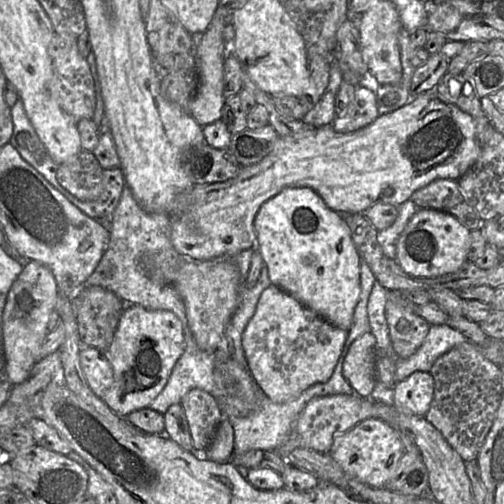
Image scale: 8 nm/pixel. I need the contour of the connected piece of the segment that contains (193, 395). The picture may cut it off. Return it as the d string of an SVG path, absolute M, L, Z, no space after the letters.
M194 388L180 401L188 421L194 450L203 451L210 444L223 414L212 394Z

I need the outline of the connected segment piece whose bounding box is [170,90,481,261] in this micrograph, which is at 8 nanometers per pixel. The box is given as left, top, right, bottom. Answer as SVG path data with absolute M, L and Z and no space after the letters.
M433 90L417 95L401 108L379 115L369 125L351 133L338 133L331 124L327 124L311 131L278 137L267 156L256 164L242 167L236 177L224 182L192 186L171 215L172 245L186 259L197 261L233 257L242 250L254 248L254 220L260 207L286 187L309 187L338 213L363 213L375 204L399 206L415 191L434 180L458 180L462 177L481 153L477 129L477 122L472 116L453 104L441 101Z

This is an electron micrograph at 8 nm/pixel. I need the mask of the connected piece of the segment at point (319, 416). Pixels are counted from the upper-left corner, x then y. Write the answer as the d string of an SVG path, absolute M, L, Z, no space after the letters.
M334 394L312 398L300 413L294 424L294 431L300 435L303 448L329 453L334 440L349 431L359 422L368 419L380 419L396 429L398 413L394 405L388 406L374 401L370 397L356 394Z

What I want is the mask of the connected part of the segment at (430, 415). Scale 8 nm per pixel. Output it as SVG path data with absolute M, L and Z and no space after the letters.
M466 341L441 355L434 362L430 374L435 382L435 391L425 419L441 432L464 462L477 461L503 392L500 366L487 360L478 347Z

